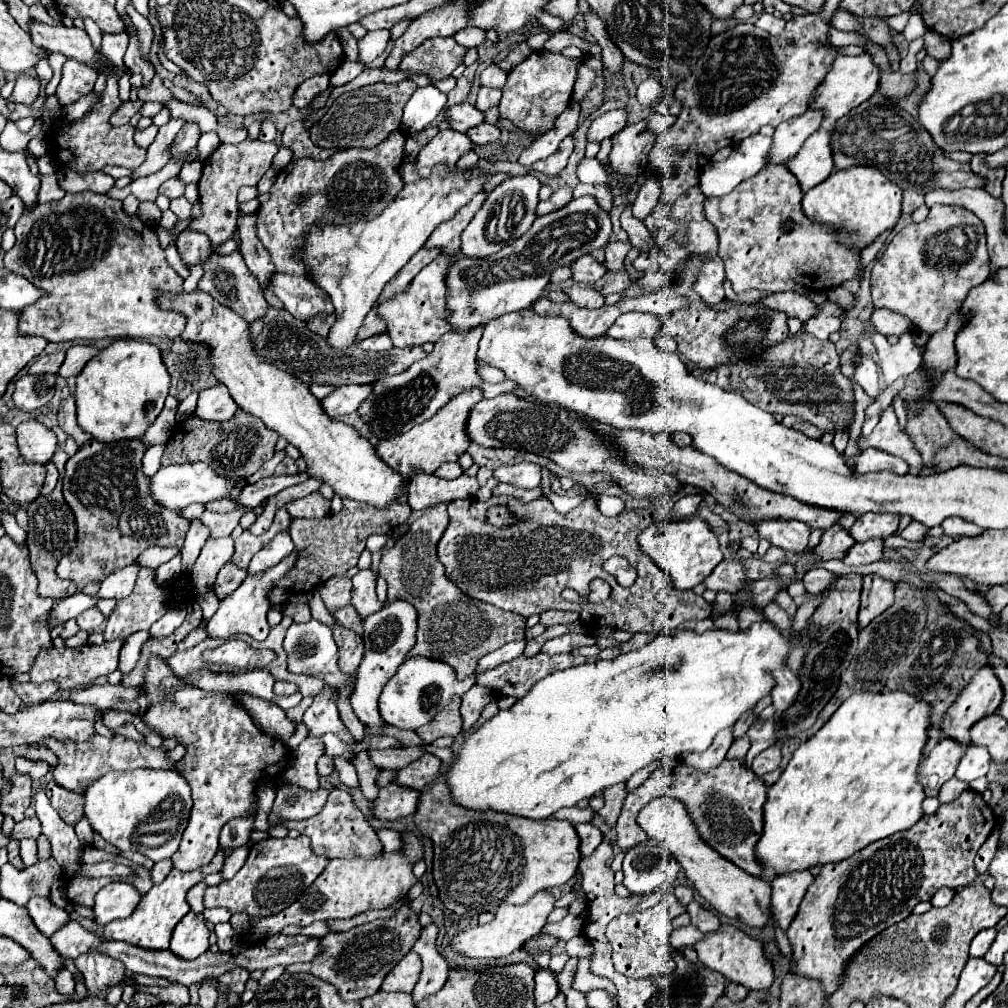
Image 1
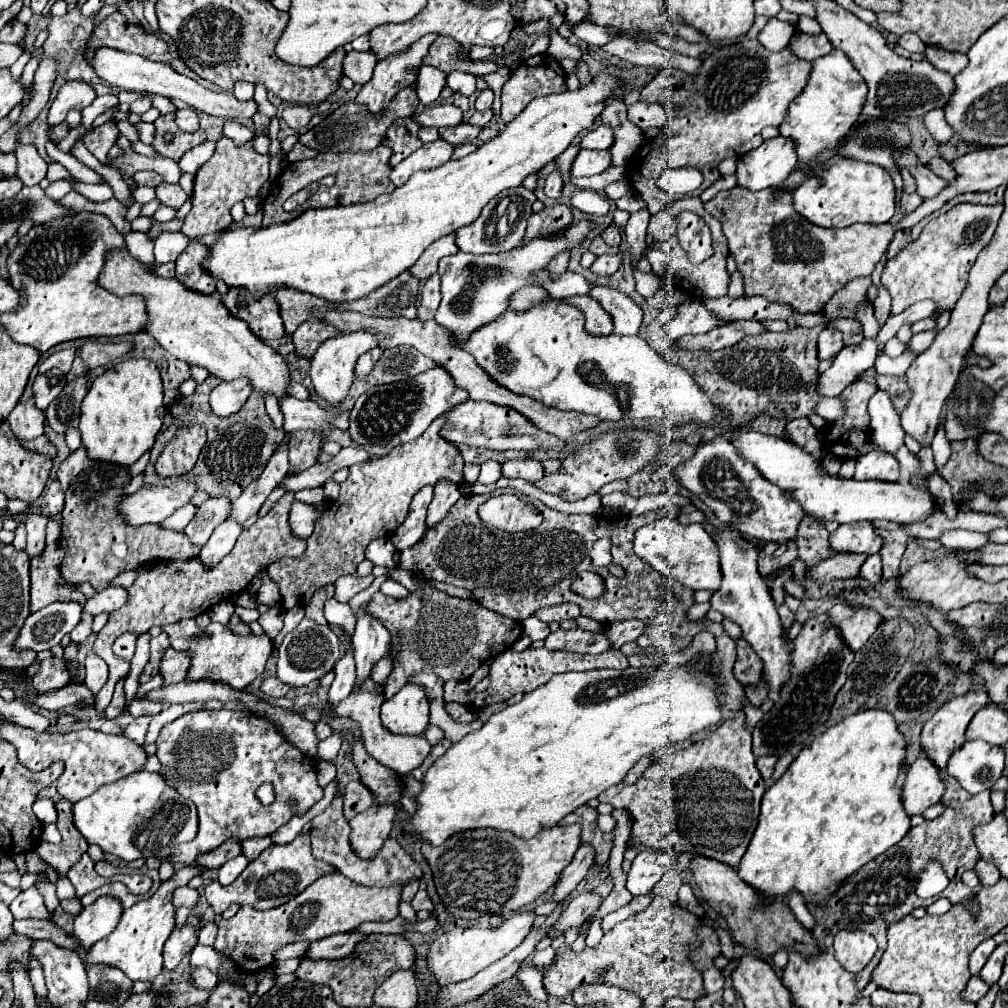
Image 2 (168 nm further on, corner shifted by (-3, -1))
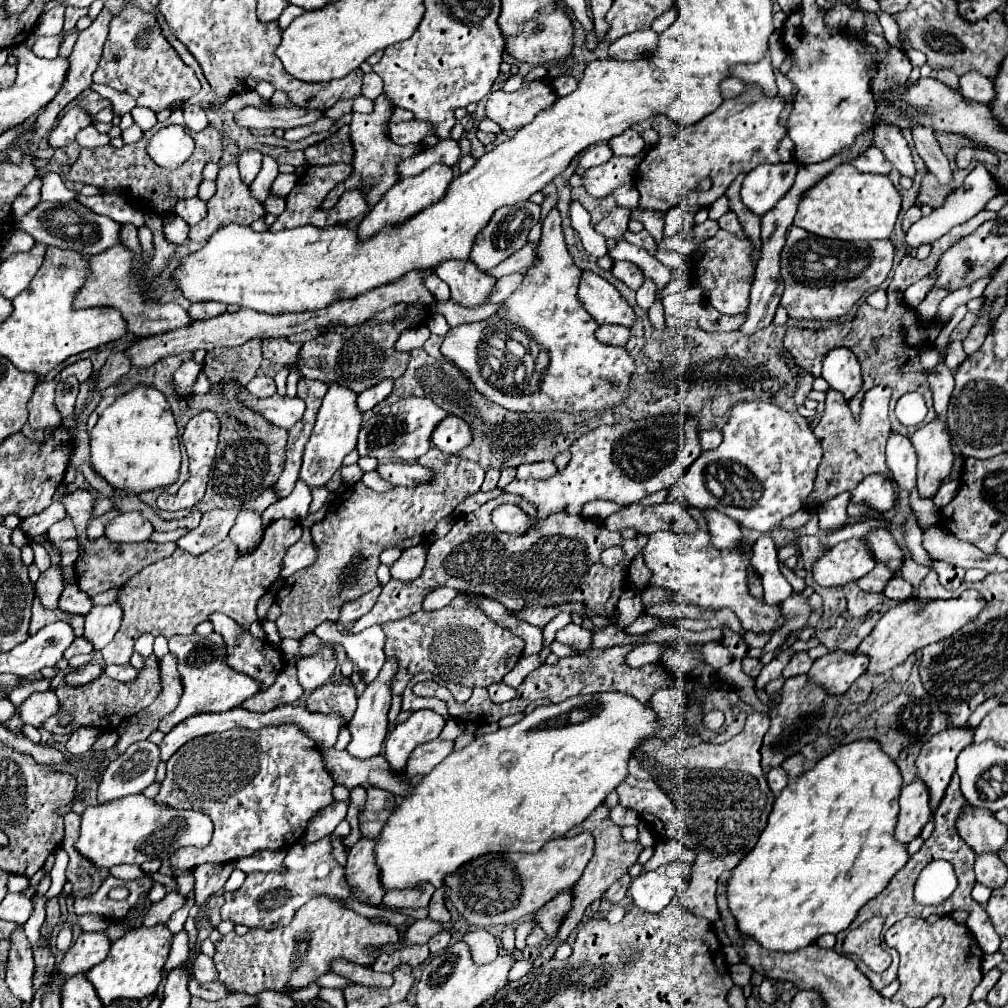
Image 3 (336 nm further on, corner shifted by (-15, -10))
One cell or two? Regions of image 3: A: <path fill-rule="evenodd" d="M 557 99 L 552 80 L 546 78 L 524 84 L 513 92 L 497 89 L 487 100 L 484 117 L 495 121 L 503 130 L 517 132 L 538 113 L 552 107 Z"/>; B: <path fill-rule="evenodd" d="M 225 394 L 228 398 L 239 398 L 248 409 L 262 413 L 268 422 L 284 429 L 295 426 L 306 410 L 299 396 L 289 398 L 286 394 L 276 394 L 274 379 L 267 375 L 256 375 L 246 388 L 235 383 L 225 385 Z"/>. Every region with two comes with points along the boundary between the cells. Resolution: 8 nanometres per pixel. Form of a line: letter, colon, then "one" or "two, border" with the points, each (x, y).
A: one
B: two, border (246, 388), (254, 397), (264, 398), (276, 394)

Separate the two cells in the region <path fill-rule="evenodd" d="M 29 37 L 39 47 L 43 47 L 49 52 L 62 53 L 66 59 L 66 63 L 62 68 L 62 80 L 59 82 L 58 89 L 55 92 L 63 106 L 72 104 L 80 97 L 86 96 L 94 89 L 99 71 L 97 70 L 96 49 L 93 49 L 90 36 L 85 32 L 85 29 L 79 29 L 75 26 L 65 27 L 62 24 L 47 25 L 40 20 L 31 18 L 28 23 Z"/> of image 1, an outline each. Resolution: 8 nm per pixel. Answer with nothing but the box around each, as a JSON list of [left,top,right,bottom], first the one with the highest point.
[[28,18,98,68],[55,57,100,106]]

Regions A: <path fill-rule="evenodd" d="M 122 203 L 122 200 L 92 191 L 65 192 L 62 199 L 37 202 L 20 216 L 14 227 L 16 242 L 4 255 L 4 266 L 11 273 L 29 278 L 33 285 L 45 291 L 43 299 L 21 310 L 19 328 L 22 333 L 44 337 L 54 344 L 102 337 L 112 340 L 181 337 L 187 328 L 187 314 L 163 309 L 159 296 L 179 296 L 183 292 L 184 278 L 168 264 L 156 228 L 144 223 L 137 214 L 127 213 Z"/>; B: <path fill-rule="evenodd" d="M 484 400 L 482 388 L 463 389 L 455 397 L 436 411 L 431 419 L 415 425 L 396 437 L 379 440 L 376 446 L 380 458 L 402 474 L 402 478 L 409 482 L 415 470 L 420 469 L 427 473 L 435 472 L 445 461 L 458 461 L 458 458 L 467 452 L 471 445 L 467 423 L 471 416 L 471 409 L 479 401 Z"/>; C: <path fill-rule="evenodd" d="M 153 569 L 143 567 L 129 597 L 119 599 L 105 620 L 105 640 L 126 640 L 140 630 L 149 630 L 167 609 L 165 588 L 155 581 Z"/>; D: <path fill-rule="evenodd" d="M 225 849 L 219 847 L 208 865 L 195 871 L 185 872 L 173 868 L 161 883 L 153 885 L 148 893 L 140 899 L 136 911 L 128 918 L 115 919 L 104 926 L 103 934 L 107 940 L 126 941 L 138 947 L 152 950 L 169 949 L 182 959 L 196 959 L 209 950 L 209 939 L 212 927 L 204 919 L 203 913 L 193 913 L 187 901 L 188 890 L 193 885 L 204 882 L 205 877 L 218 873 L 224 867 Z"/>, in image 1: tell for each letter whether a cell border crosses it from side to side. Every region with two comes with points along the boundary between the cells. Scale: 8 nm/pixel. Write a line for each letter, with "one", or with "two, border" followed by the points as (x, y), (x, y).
A: one
B: one
C: one
D: two, border (190, 911), (175, 925), (169, 941), (169, 947)

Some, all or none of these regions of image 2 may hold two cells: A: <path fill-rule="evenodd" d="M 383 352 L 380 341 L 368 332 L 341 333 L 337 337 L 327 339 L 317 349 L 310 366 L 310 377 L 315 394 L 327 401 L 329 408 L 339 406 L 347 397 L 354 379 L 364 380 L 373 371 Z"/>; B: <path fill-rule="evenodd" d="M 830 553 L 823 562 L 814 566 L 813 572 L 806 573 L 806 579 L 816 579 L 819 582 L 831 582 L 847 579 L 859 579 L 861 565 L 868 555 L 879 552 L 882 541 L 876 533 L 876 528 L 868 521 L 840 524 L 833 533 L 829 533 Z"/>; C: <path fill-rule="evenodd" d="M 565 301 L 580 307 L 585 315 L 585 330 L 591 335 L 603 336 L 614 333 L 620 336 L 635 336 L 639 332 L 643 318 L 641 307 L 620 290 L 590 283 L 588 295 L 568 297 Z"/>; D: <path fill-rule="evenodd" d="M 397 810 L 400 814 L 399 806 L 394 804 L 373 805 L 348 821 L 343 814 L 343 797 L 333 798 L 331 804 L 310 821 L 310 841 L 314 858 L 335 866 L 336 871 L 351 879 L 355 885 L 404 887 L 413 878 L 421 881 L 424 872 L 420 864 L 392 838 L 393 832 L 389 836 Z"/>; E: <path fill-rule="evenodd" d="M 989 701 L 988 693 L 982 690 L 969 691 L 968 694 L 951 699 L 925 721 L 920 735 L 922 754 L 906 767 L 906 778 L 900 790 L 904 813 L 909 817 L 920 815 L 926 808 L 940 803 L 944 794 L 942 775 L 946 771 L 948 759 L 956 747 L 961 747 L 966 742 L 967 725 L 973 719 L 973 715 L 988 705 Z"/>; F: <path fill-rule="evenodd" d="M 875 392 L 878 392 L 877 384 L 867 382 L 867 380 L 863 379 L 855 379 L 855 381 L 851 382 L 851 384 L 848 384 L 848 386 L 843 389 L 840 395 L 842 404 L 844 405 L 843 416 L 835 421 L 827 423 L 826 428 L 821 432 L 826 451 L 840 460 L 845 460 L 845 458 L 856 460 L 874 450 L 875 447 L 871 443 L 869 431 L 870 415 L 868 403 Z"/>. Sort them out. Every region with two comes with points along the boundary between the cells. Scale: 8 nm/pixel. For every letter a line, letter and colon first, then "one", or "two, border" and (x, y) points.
A: two, border (380, 346), (368, 349), (356, 360), (353, 369), (354, 378)
B: two, border (829, 554), (853, 552), (867, 555)
C: two, border (587, 295), (590, 295), (611, 317), (613, 332)
D: two, border (349, 821), (348, 839), (351, 850), (365, 860), (376, 856), (382, 845), (391, 839)
E: two, border (923, 752), (932, 763), (942, 772)
F: one

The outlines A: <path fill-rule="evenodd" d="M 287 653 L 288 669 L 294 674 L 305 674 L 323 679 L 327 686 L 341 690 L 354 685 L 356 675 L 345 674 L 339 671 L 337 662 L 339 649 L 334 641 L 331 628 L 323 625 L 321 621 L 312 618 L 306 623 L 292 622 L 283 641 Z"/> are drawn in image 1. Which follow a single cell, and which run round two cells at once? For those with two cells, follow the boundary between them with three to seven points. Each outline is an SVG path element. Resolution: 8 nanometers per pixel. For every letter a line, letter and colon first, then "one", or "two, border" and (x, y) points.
A: one

